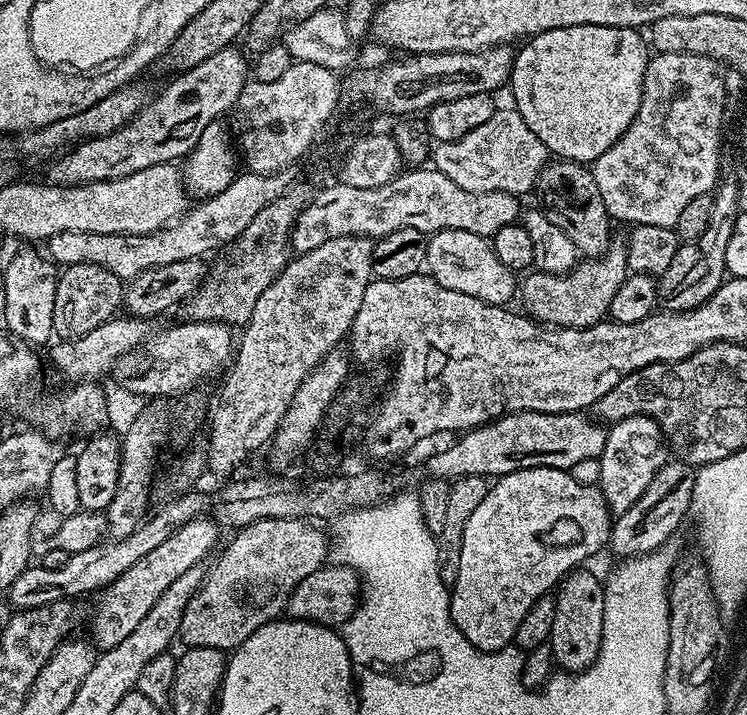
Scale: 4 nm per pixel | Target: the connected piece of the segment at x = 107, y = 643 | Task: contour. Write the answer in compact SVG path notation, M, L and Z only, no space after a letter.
M201 518L192 522L186 522L162 546L157 546L155 550L150 550L146 558L134 562L130 570L126 570L119 578L109 584L107 588L99 593L100 601L96 604L96 613L92 616L92 636L95 647L105 650L117 646L122 639L129 637L138 622L146 617L148 611L157 602L163 591L176 578L181 577L186 570L199 565L204 555L211 550L219 538L221 529L215 519Z

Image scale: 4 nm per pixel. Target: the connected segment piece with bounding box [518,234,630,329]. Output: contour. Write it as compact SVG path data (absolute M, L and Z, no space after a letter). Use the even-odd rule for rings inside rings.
M615 235L611 237L605 253L579 261L571 271L560 276L540 269L529 271L519 283L518 296L524 300L523 311L537 323L584 329L601 323L607 317L610 303L629 274L627 237Z

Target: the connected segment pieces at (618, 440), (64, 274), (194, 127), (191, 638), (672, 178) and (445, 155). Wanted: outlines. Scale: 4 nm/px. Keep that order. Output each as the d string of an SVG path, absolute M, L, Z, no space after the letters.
M631 416L625 420L615 421L607 429L605 449L598 459L600 481L598 487L608 503L608 510L613 517L621 516L642 494L646 494L646 486L654 482L654 474L666 462L666 441L660 434L660 427L649 416Z
M96 263L65 265L55 286L53 333L59 339L72 340L113 319L123 303L123 289L123 281Z
M229 46L218 50L210 58L198 62L198 66L185 68L179 74L171 77L172 81L161 92L157 91L151 100L128 124L105 136L94 137L75 144L58 157L55 157L48 168L47 181L59 186L80 185L90 182L104 182L114 178L126 178L130 174L138 174L138 170L146 170L150 166L180 162L192 151L192 147L202 138L202 130L206 126L217 123L223 112L228 112L237 107L244 85L250 76L249 61L244 61L240 52L235 52L235 47Z
M297 518L294 520L259 520L254 522L250 526L239 529L235 533L236 536L228 545L224 548L224 553L217 558L212 564L212 569L205 571L203 573L203 580L200 584L200 588L197 592L190 598L189 605L186 606L185 613L182 614L181 624L179 629L179 639L184 639L183 642L187 647L190 648L218 648L221 650L235 650L239 648L242 642L246 642L246 638L250 638L250 634L254 634L259 628L264 624L270 624L273 620L277 619L285 611L288 599L292 597L292 592L298 586L298 582L302 582L302 578L306 578L310 574L314 574L314 570L324 567L326 561L330 556L330 540L320 528L315 528L315 523L309 522L304 518Z
M661 52L646 66L642 102L634 122L592 165L594 181L613 221L625 220L628 226L666 226L675 229L678 214L694 198L707 196L717 187L720 176L720 127L724 124L724 99L728 84L720 61L689 52Z
M501 107L490 118L490 122L482 122L478 130L470 130L466 138L458 138L454 142L439 142L431 153L431 163L446 178L458 182L462 190L467 192L509 192L514 197L523 197L523 192L532 192L537 187L540 172L550 160L550 153L546 145L526 126L522 114L515 107Z

